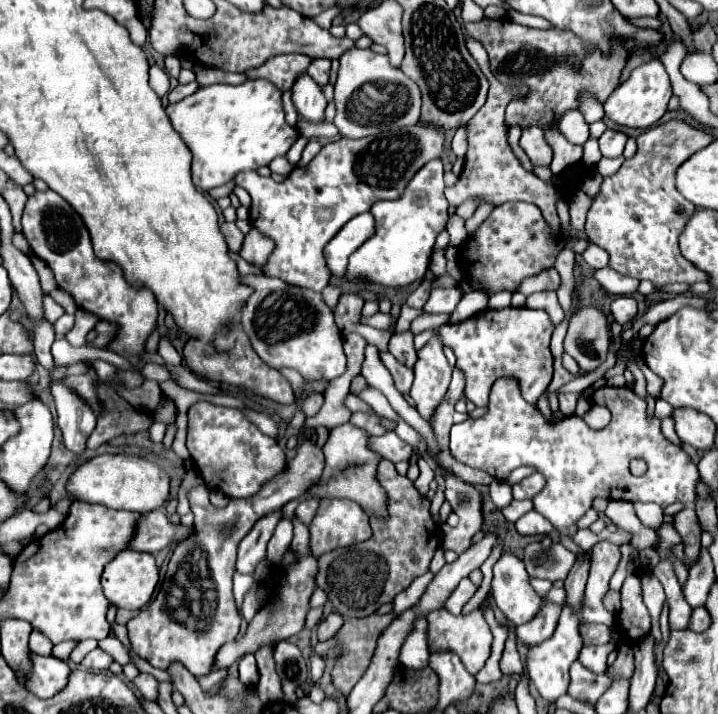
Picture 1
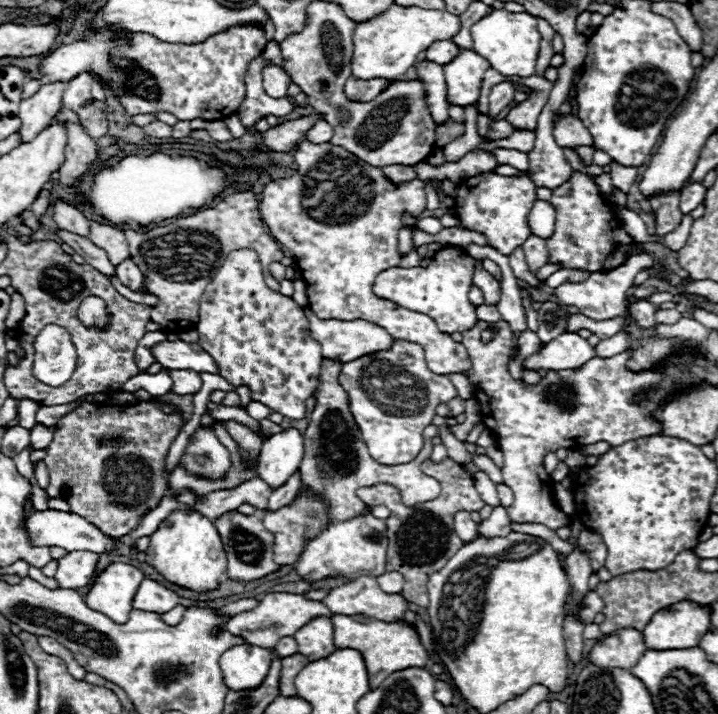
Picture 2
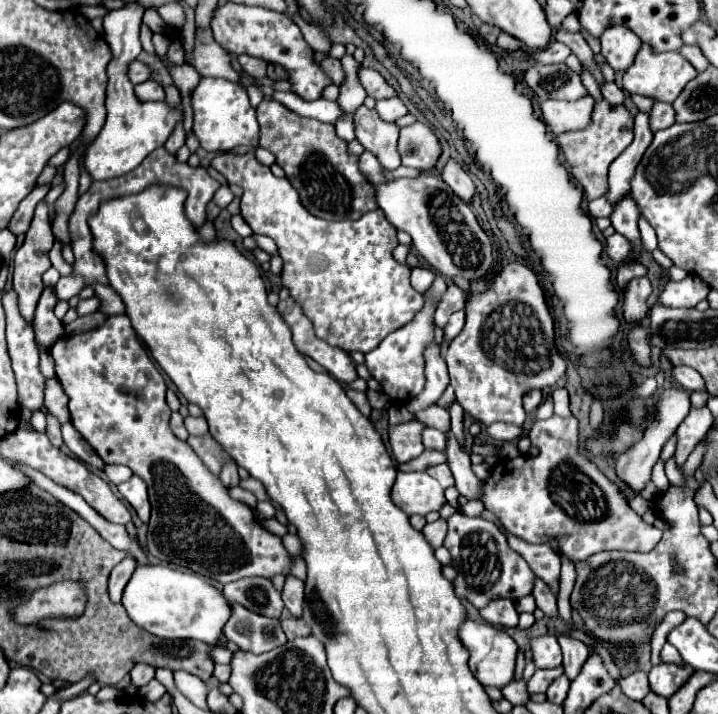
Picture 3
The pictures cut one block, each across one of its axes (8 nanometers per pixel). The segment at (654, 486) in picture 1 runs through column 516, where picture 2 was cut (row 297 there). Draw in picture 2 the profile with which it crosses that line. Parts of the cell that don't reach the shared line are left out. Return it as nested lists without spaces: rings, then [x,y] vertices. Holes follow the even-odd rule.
[[[446,246],[432,256],[426,268],[390,268],[382,272],[374,282],[374,294],[378,294],[380,298],[390,298],[392,302],[406,306],[408,310],[422,312],[434,318],[438,328],[446,334],[462,332],[478,322],[476,308],[468,302],[468,292],[472,288],[474,276],[474,262],[476,260],[468,256],[462,248]]]

